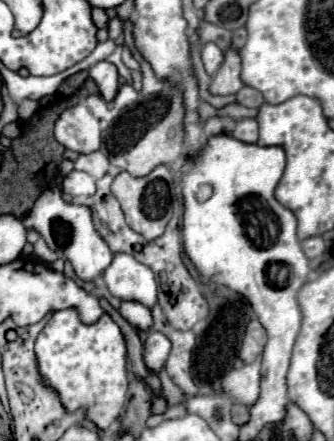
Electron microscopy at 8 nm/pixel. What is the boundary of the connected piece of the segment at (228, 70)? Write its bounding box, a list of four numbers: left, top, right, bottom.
[209,49,243,95]

